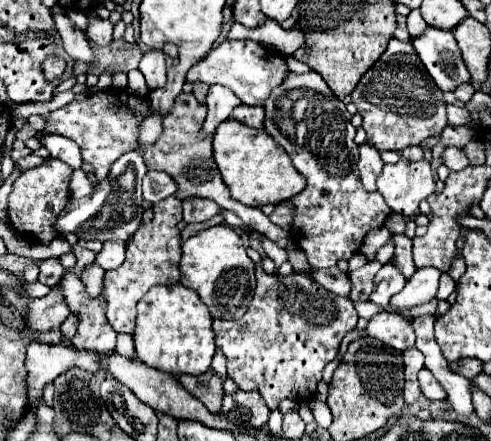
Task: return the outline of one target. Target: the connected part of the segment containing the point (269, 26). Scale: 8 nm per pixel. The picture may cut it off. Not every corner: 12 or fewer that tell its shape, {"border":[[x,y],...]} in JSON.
{"border":[[267,19],[247,29],[233,23],[229,37],[253,39],[271,49],[293,55],[305,45],[305,33],[295,25],[285,31]]}

